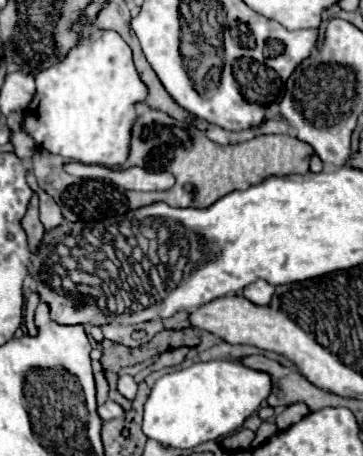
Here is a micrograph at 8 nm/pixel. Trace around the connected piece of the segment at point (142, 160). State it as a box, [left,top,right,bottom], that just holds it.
[130,109,312,207]

